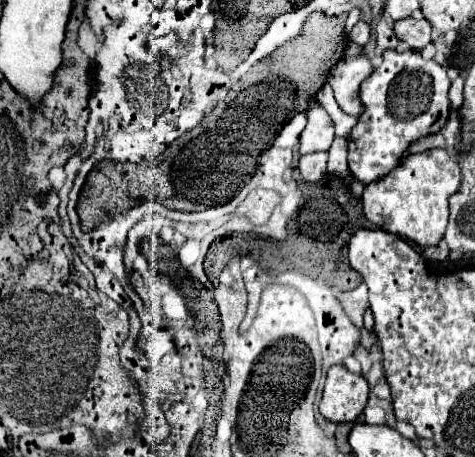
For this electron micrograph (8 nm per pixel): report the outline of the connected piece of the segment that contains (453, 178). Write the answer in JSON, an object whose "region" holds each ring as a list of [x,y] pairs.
{"region":[[[431,149],[425,153],[413,153],[401,163],[401,167],[391,171],[387,179],[365,187],[363,211],[379,229],[407,237],[419,247],[435,247],[443,239],[449,219],[449,197],[459,189],[459,183],[459,165],[447,151]]]}

